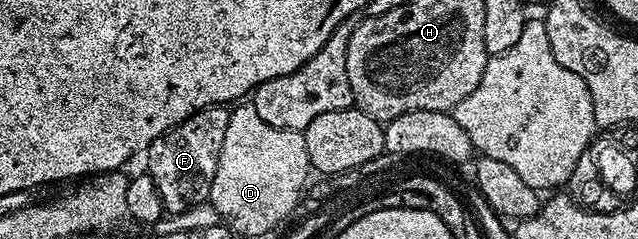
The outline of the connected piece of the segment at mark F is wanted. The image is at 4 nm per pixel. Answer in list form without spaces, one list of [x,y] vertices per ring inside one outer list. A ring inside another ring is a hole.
[[[212,105],[183,119],[183,123],[168,129],[149,144],[147,172],[159,189],[166,214],[185,213],[196,205],[204,206],[208,202],[211,183],[215,183],[215,167],[219,163],[223,135],[227,135],[228,118],[229,109],[226,106]]]

